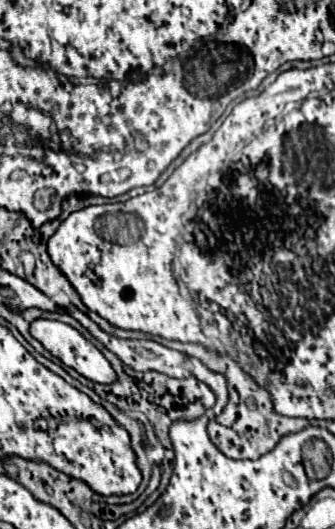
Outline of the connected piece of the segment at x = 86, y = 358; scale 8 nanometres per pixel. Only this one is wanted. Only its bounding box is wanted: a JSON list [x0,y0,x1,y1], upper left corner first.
[30,319,118,383]

